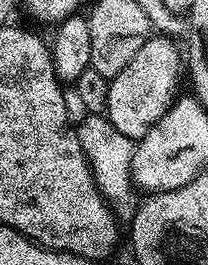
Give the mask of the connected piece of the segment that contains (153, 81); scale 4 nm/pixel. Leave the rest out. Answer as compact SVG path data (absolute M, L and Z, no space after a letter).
M155 34L144 41L136 57L132 57L132 61L128 61L128 65L124 65L124 69L120 69L120 73L116 73L116 77L110 80L108 105L104 114L112 121L112 125L116 125L116 129L120 129L120 133L124 133L124 137L135 141L143 139L174 102L179 90L180 71L178 47L174 43L177 42L173 38Z

